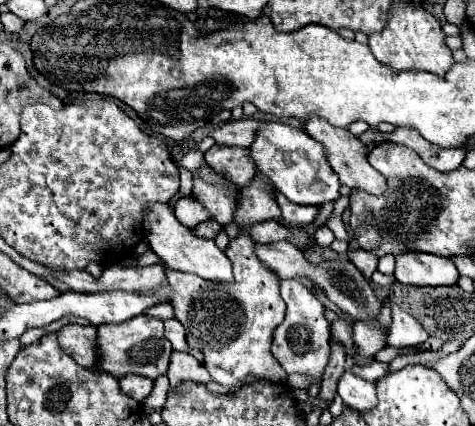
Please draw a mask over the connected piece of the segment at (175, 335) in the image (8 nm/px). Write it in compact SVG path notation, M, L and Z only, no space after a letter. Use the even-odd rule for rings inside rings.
M169 319L169 321L165 321L165 337L171 341L171 345L173 345L175 351L189 353L189 355L193 355L197 361L203 361L203 355L201 355L197 349L189 347L189 343L187 343L187 335L185 335L185 327L183 327L177 319Z

